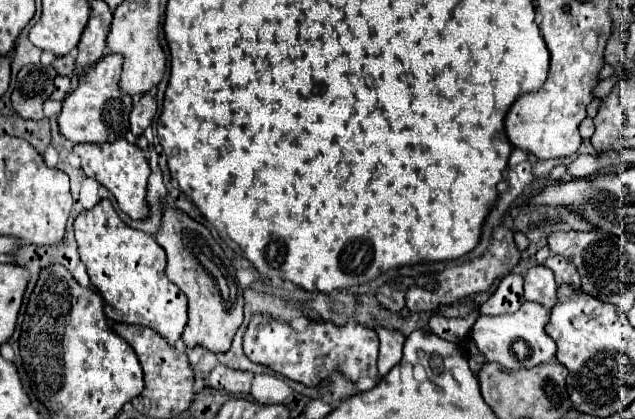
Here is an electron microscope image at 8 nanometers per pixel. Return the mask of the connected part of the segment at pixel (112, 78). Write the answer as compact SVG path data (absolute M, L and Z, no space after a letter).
M108 54L80 76L78 88L64 98L62 112L58 116L58 128L66 140L70 140L72 144L80 142L102 144L126 136L126 132L130 130L128 116L132 110L132 98L122 94L118 88L120 70L122 70L122 56Z

